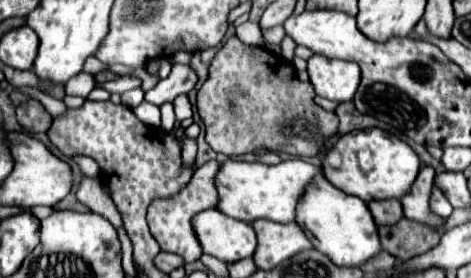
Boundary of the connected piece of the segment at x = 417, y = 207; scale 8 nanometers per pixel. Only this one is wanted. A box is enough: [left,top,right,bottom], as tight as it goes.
[400,166,448,230]

